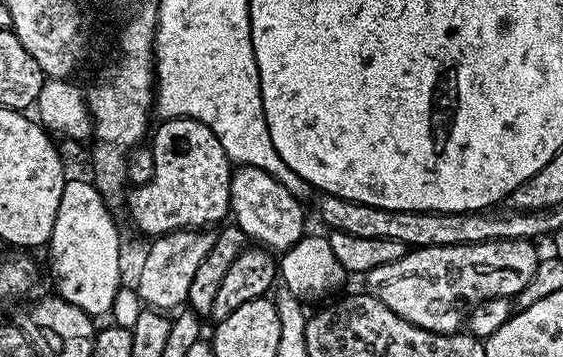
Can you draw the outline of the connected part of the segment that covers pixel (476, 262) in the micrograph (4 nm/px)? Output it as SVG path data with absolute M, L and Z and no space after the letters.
M490 240L484 244L416 248L397 262L366 273L366 291L413 326L455 334L462 324L464 327L469 306L498 296L514 298L527 286L541 259L535 247L530 240Z

